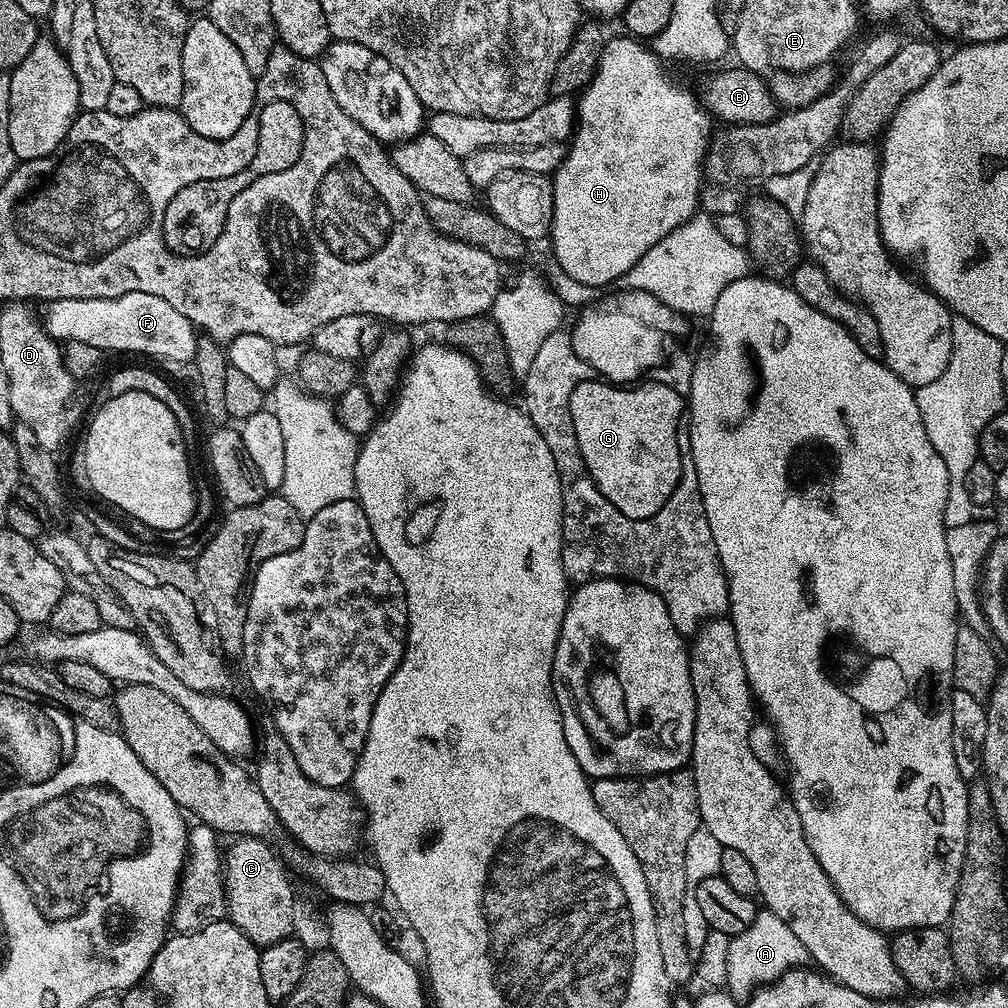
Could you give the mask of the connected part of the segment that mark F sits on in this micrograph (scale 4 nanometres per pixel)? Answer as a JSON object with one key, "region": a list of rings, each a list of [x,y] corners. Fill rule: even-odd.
{"region":[[[131,292],[103,300],[54,300],[47,305],[42,327],[53,340],[77,340],[108,352],[141,352],[160,360],[187,365],[196,353],[197,329],[170,302],[154,294]]]}

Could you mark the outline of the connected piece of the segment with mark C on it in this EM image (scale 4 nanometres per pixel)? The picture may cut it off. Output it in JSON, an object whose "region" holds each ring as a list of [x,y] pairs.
{"region":[[[242,836],[231,843],[222,856],[224,889],[228,895],[227,919],[260,948],[289,939],[293,935],[298,906],[292,893],[293,877],[277,849],[258,836]]]}

